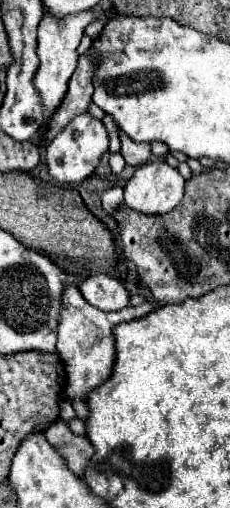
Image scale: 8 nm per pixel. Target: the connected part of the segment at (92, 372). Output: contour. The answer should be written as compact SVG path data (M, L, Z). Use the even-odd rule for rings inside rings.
M66 285L62 293L62 309L60 309L60 319L58 319L58 353L64 363L66 375L68 375L68 387L66 395L72 397L82 397L86 399L88 391L104 383L114 365L114 337L112 337L112 327L122 323L122 321L132 321L136 317L144 317L154 309L152 303L142 303L138 307L126 307L120 311L98 311L86 299L82 299L82 293L74 285Z

